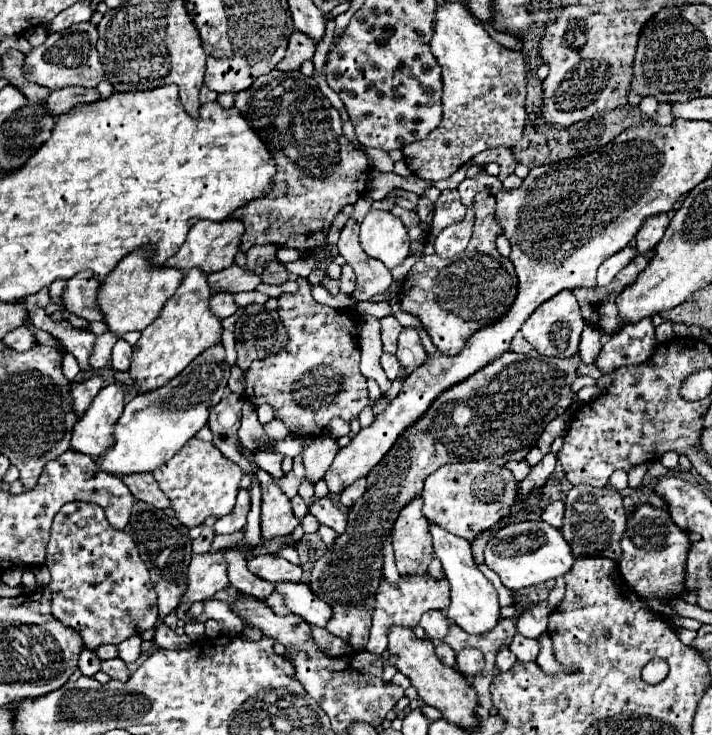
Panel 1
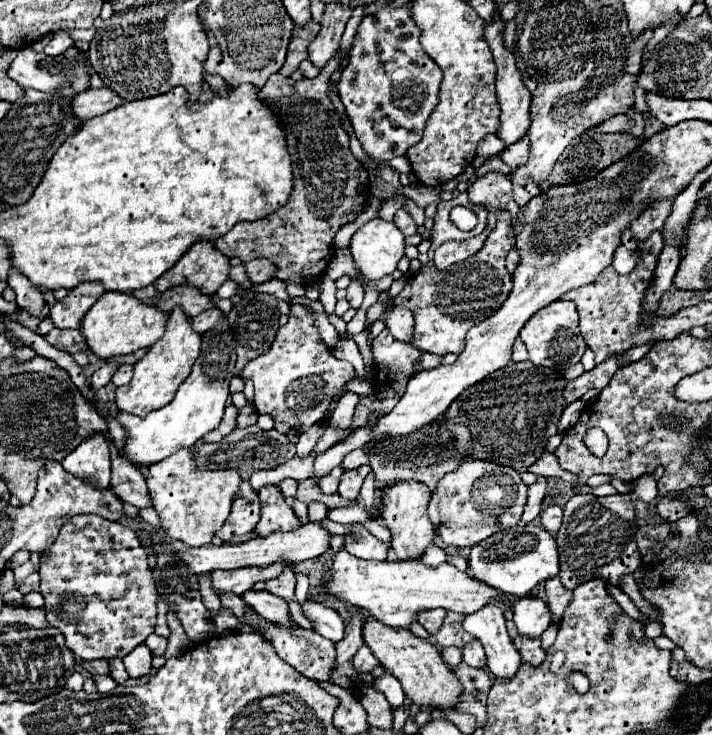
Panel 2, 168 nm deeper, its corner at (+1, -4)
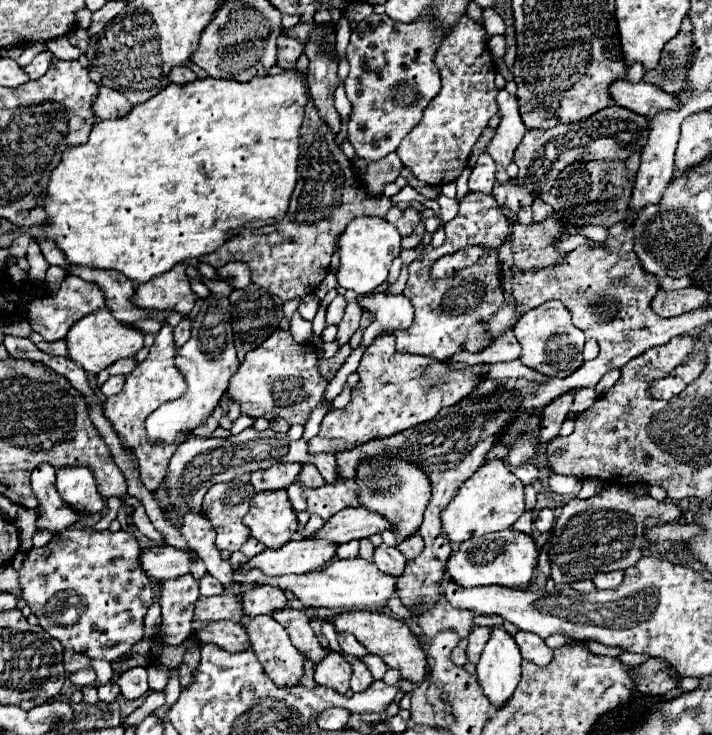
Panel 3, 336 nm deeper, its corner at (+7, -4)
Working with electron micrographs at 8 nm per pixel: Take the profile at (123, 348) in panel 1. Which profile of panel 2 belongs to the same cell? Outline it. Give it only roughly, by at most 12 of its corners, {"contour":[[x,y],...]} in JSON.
{"contour":[[120,364],[112,382],[124,386],[132,380],[132,364]]}

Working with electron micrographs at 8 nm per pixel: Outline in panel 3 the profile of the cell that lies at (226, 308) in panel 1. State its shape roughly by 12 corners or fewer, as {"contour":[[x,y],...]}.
{"contour":[[182,322],[174,328],[176,348],[190,338],[190,322]]}

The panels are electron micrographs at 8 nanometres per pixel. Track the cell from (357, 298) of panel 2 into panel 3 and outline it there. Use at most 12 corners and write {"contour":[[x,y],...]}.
{"contour":[[348,290],[344,318],[336,336],[338,348],[348,344],[360,328],[362,308]]}

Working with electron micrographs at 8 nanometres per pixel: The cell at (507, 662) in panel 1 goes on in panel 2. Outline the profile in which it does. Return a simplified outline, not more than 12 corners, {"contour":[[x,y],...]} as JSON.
{"contour":[[494,604],[468,614],[462,628],[486,650],[488,670],[512,678],[520,654]]}

